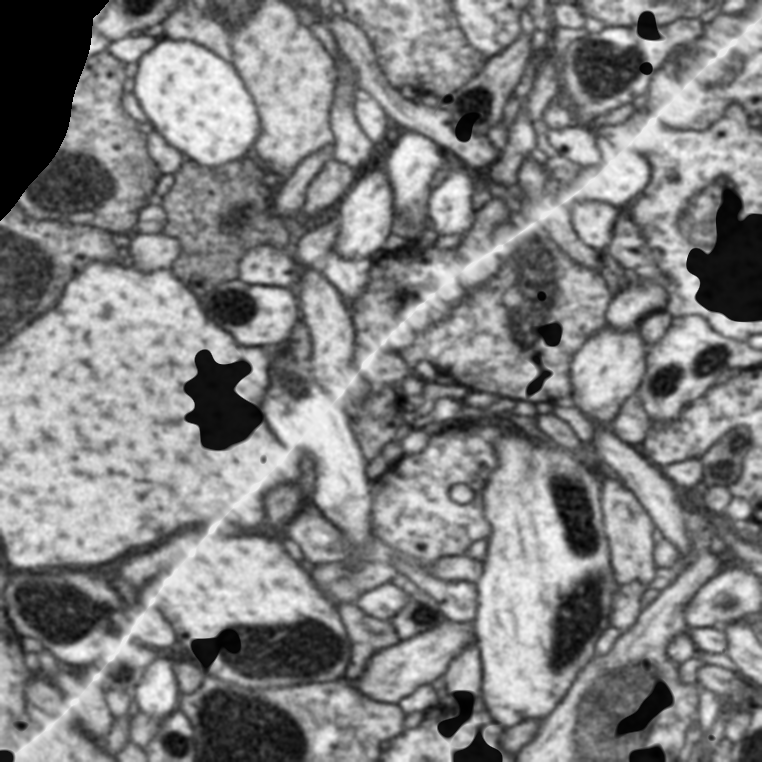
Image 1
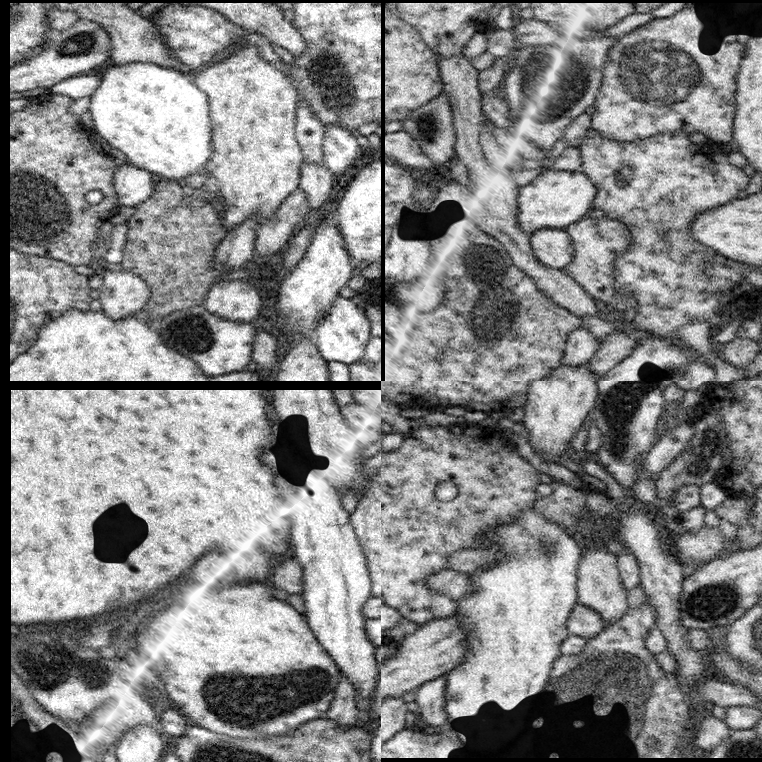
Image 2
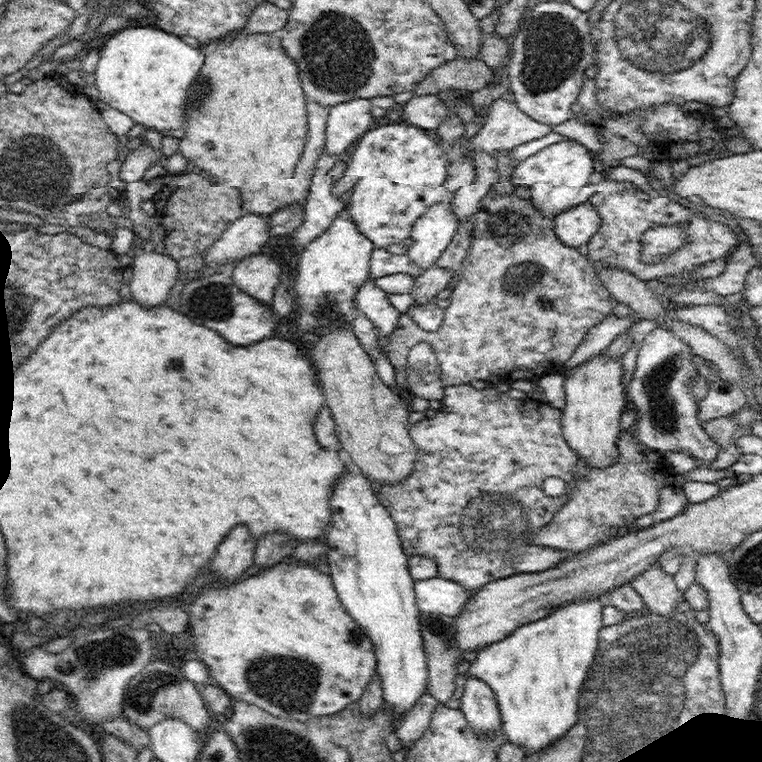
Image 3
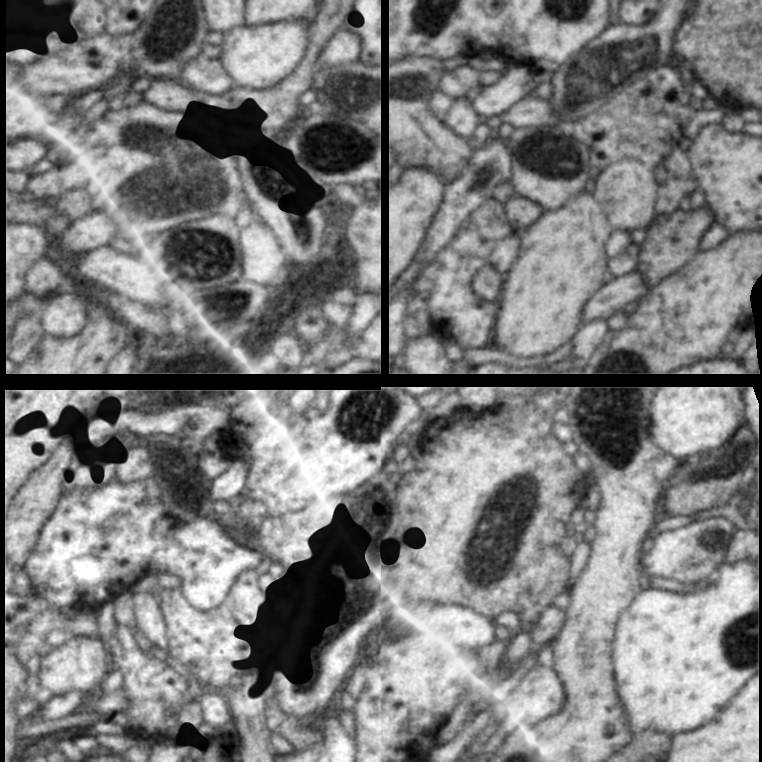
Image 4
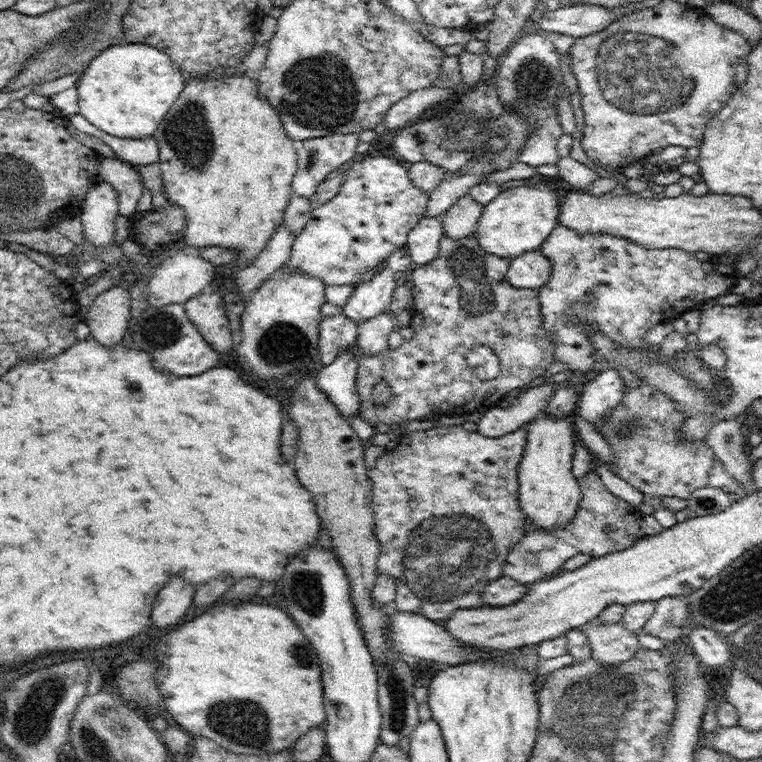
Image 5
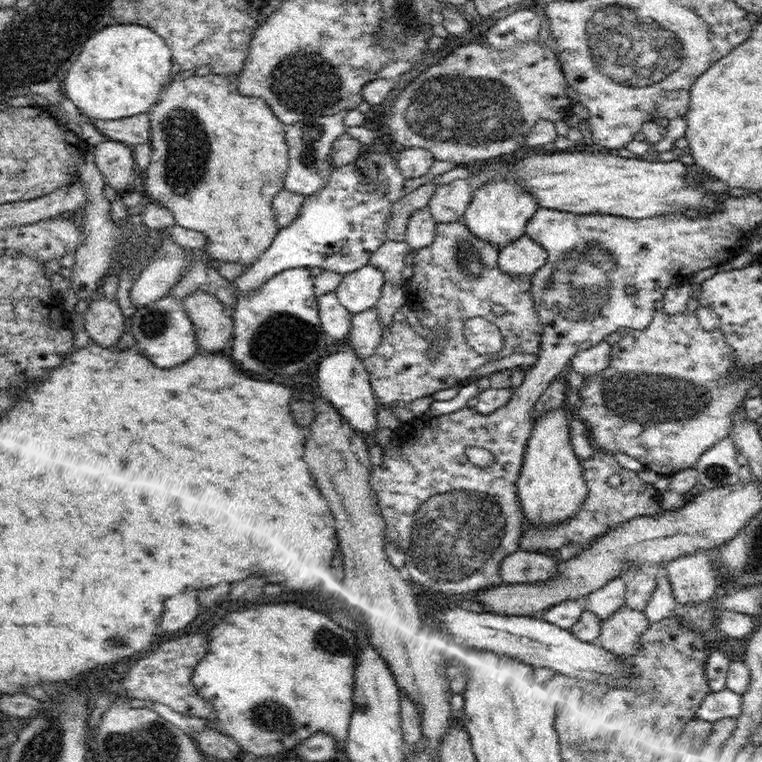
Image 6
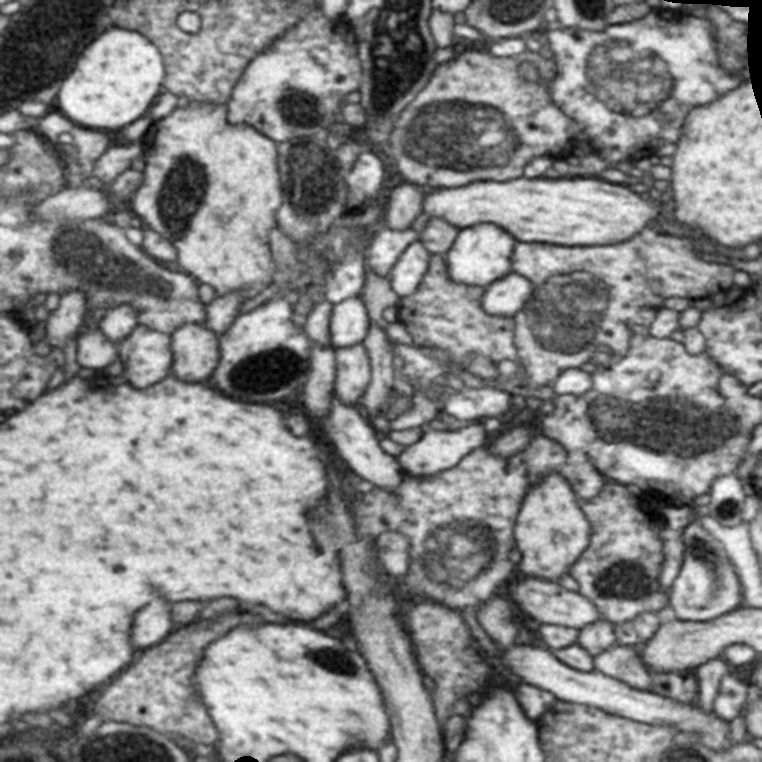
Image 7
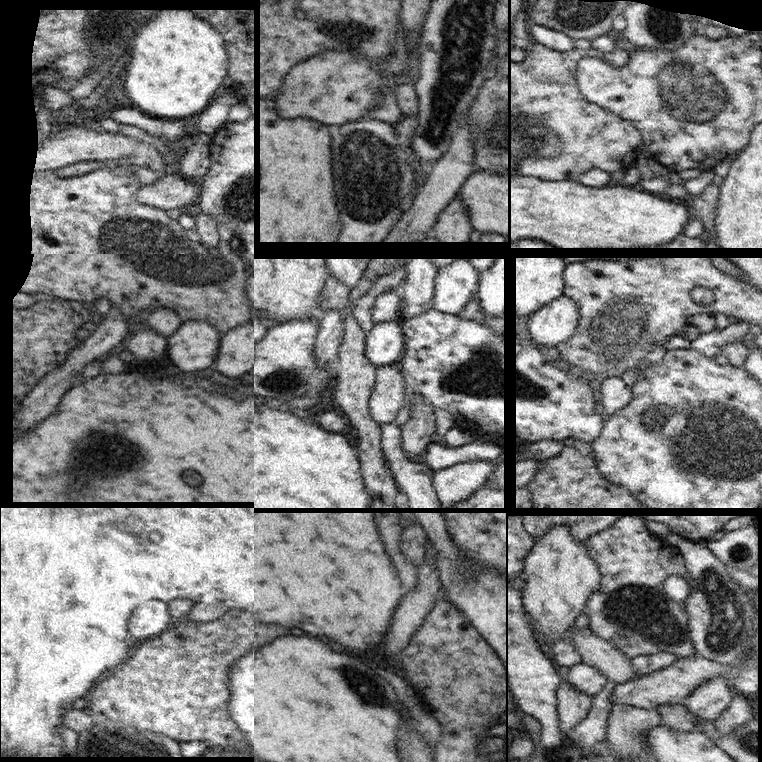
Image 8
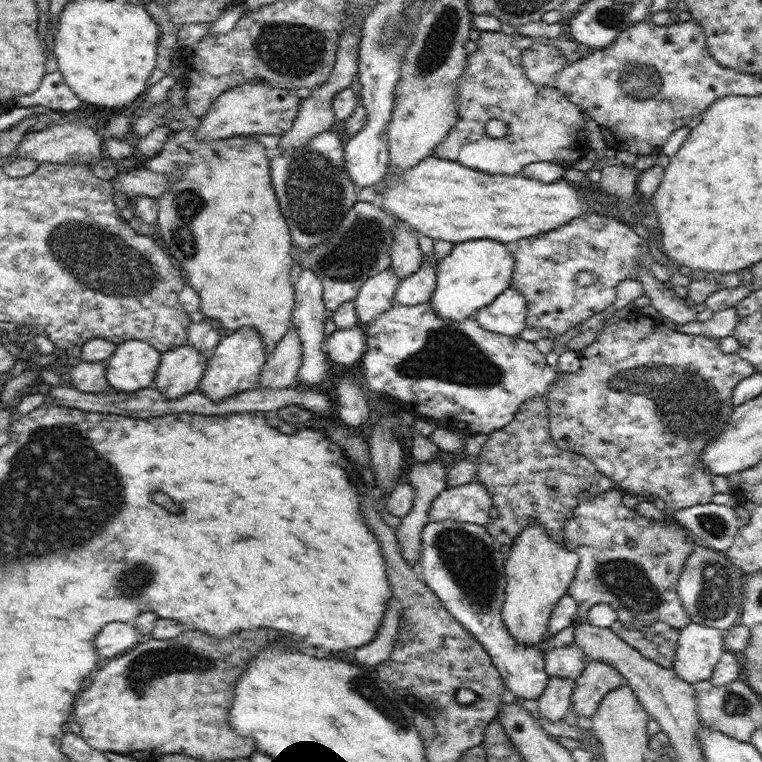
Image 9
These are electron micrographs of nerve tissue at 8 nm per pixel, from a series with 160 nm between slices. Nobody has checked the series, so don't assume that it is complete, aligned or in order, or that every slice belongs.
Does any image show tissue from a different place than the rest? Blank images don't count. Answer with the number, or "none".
4

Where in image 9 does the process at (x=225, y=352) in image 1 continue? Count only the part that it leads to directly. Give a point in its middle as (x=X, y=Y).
(x=85, y=520)

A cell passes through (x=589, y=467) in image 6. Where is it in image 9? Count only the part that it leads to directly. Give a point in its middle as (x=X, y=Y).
(x=632, y=563)

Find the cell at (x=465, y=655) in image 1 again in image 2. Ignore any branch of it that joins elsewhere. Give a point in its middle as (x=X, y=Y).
(x=430, y=700)

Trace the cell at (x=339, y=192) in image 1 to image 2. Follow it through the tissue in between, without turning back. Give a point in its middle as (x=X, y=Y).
(x=271, y=237)

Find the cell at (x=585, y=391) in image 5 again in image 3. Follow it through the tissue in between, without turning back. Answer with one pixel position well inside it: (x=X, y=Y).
(x=662, y=389)

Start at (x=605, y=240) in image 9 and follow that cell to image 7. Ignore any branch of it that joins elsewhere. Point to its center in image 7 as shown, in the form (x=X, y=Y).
(x=583, y=298)

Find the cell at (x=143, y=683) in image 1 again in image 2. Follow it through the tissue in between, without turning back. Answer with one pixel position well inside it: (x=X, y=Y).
(x=138, y=754)

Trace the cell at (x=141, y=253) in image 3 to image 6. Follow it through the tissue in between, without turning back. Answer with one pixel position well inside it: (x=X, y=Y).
(x=106, y=325)

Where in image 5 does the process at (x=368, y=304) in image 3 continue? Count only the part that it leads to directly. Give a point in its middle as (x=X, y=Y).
(x=339, y=379)

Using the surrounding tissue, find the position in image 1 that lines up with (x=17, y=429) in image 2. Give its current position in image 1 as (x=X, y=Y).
(x=39, y=386)

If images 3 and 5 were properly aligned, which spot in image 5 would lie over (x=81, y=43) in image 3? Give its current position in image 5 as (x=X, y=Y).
(x=67, y=66)

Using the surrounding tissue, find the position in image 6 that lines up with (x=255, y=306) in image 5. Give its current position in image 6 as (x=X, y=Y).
(x=255, y=290)

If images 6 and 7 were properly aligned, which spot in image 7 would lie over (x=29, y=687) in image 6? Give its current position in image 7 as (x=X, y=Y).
(x=14, y=688)

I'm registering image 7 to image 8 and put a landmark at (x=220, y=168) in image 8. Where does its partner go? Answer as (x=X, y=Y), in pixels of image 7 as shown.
(x=155, y=168)

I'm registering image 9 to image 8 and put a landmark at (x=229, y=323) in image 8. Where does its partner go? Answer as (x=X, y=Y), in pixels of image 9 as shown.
(x=179, y=335)

